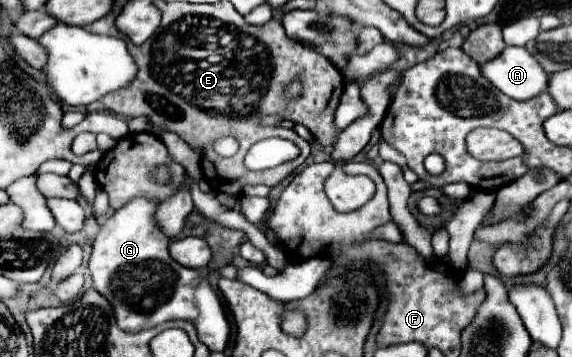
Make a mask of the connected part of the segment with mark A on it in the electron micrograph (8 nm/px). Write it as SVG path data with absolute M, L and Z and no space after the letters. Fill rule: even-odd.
M505 47L499 59L481 65L483 75L507 97L527 101L547 89L549 75L525 47Z

